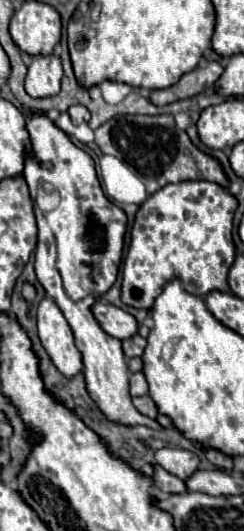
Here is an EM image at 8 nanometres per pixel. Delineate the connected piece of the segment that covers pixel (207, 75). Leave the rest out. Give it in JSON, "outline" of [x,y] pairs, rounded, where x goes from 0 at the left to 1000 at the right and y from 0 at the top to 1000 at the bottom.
{"outline":[[[857,117],[840,128],[799,128],[766,139],[742,143],[742,151],[693,166],[668,166],[668,169],[619,169],[619,192],[635,200],[676,200],[676,196],[701,196],[717,188],[742,188],[742,185],[783,185],[816,173],[832,173],[840,166],[873,162],[881,151],[914,139],[914,128],[906,121],[889,117]]]}

